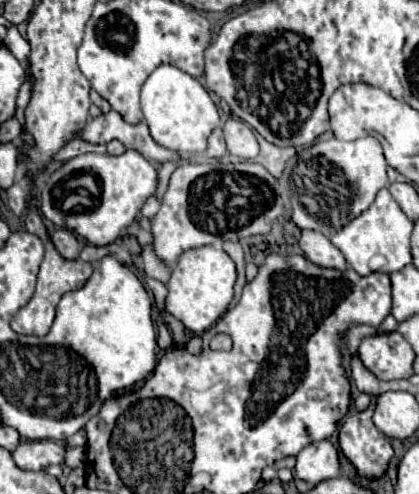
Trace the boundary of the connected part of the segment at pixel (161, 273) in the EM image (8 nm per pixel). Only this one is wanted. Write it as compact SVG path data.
M145 245L143 247L143 253L141 253L141 259L143 259L143 269L145 269L145 275L147 277L153 277L161 283L167 283L169 281L169 275L171 275L171 269L157 259L155 251L151 249L151 245Z

